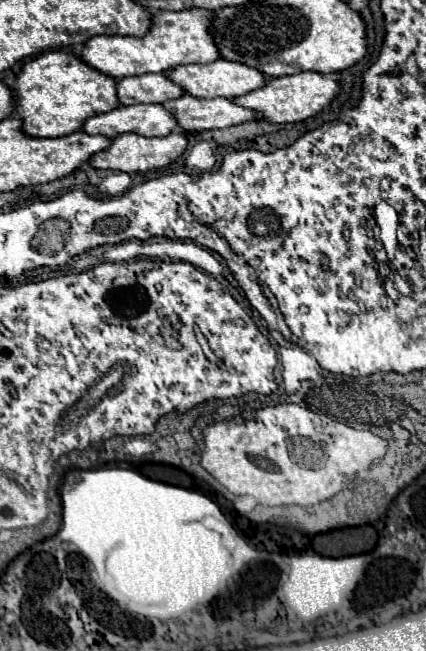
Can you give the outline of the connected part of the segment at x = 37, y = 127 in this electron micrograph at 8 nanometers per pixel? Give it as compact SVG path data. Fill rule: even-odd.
M50 50L26 62L12 90L16 96L16 112L24 120L24 132L38 138L68 136L80 130L86 118L120 106L116 78L88 66L82 58L64 50Z

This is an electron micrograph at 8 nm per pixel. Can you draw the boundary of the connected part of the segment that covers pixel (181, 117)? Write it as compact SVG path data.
M184 94L182 98L168 100L162 106L170 110L176 116L178 124L188 132L230 128L258 118L258 112L252 112L250 108L242 108L228 98L206 100Z

